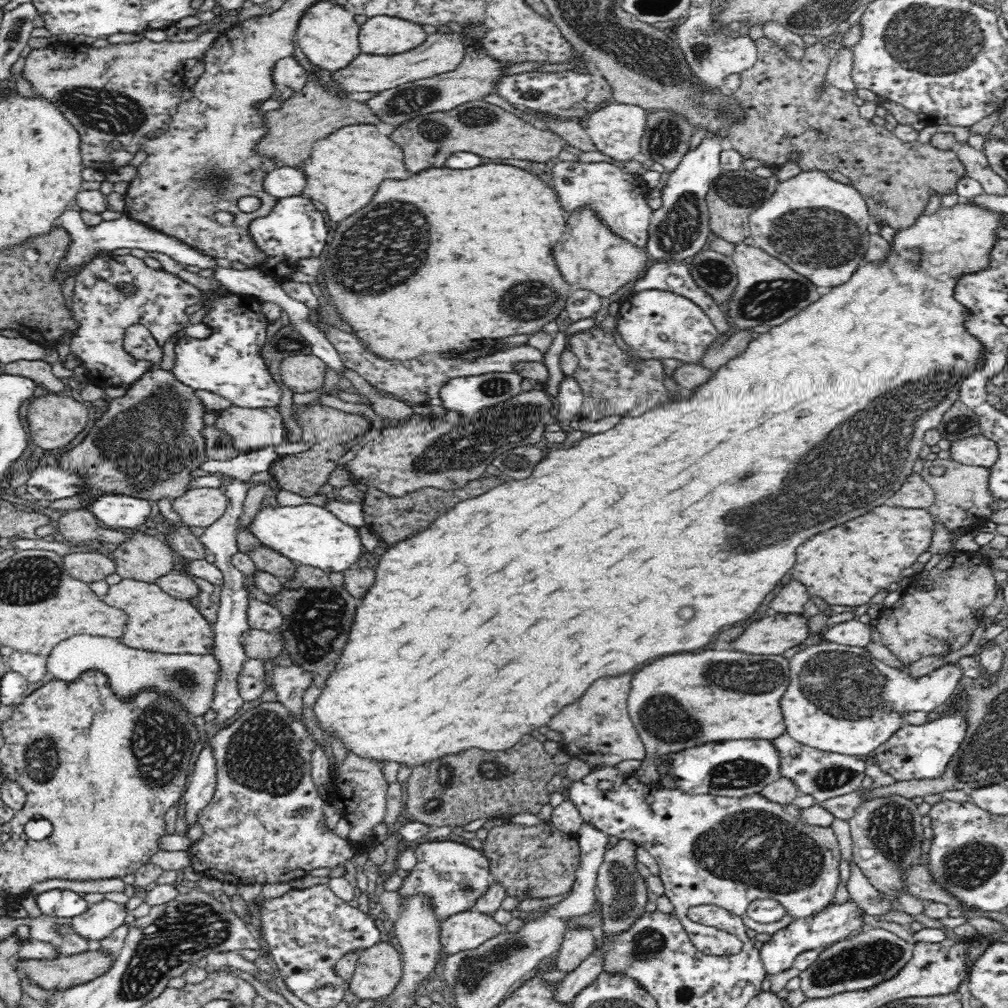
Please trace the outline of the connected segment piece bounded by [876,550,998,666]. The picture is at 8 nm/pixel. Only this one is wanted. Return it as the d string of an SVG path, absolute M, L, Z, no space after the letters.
M953 550L942 556L934 570L928 572L928 576L932 578L926 578L922 588L910 586L912 590L904 592L901 596L902 600L896 602L891 608L883 609L878 616L876 630L880 632L881 644L887 646L907 666L923 656L946 655L962 648L970 640L972 632L980 621L985 618L983 616L985 609L998 594L990 561L978 551L967 553Z

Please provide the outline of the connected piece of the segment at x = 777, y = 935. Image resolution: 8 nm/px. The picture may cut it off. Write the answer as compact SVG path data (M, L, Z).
M850 897L843 904L832 903L815 915L806 917L805 919L796 919L787 927L775 932L771 936L771 940L764 943L764 946L759 950L767 974L784 972L784 970L788 970L788 968L794 966L794 960L800 954L810 950L828 949L845 940L847 937L857 934L865 928L862 922L864 915L864 909L856 906L856 901Z

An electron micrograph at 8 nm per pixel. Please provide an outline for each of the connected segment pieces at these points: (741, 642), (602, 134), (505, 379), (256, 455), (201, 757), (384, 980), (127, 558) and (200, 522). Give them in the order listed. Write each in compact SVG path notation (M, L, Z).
M776 614L764 617L731 642L734 651L755 655L781 655L788 648L814 639L802 614Z
M610 102L588 115L583 124L597 150L614 160L627 161L641 158L641 140L646 130L646 119L646 110L641 106Z
M492 372L448 379L439 393L439 398L442 400L439 411L456 411L467 416L478 414L487 407L497 406L521 394L523 392L521 387L523 379L520 374L516 373Z
M265 446L253 451L248 450L230 460L210 460L202 468L212 475L224 474L238 481L250 482L252 475L272 471L274 460L280 457L274 447Z
M207 743L196 758L194 772L190 776L190 784L183 793L187 831L191 823L198 822L199 813L207 804L210 804L212 796L216 792L216 762L214 751Z
M385 938L359 954L347 988L359 999L380 1000L393 992L402 975L400 954Z
M151 529L126 530L130 538L109 552L116 561L116 574L152 584L160 576L173 572L175 556L172 549Z
M202 487L186 490L172 500L172 508L186 526L208 528L226 512L228 497L220 488Z

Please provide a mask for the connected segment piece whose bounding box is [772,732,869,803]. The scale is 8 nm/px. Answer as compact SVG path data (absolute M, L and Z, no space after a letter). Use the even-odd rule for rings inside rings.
M786 732L778 738L774 738L772 742L780 751L780 776L792 780L800 789L801 794L810 794L816 803L862 788L862 780L866 776L866 766L869 761L854 756L821 751L800 744Z

